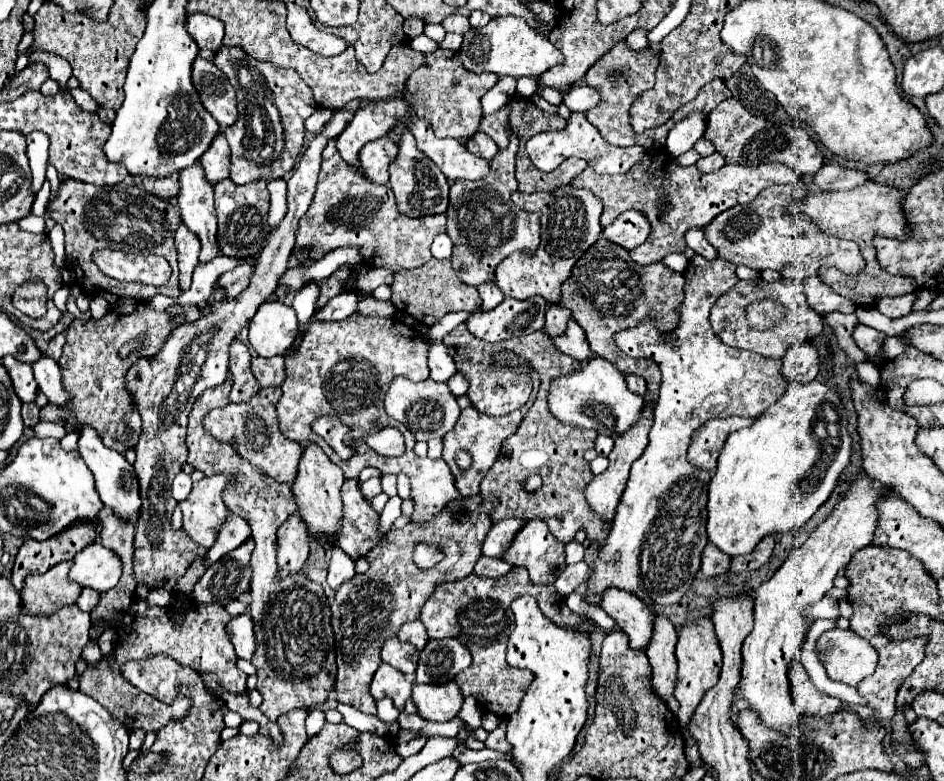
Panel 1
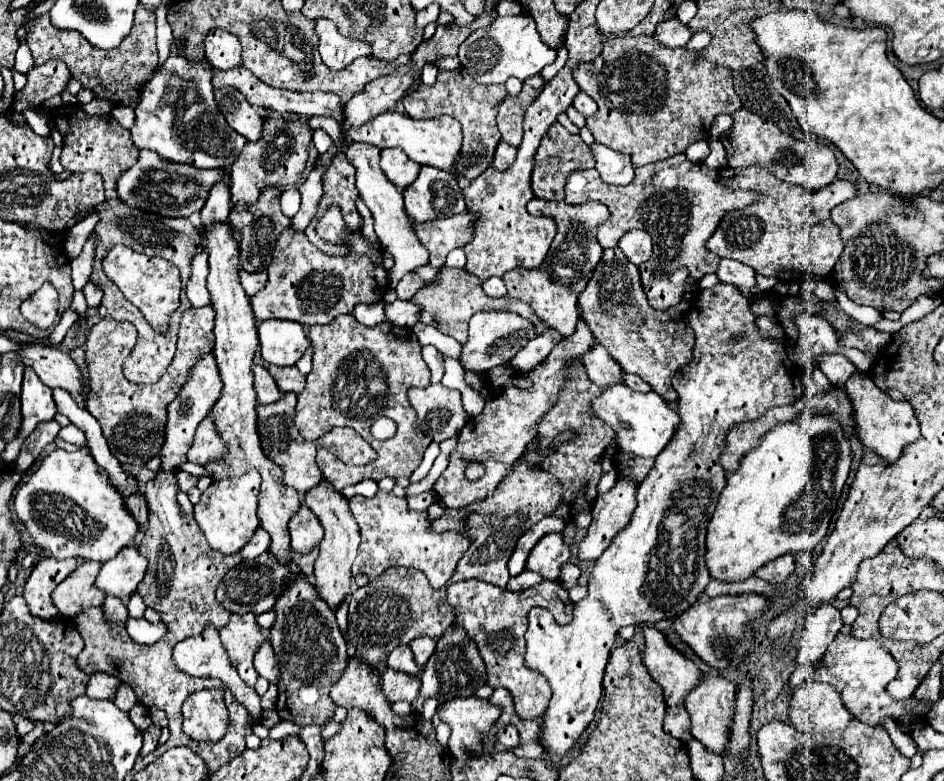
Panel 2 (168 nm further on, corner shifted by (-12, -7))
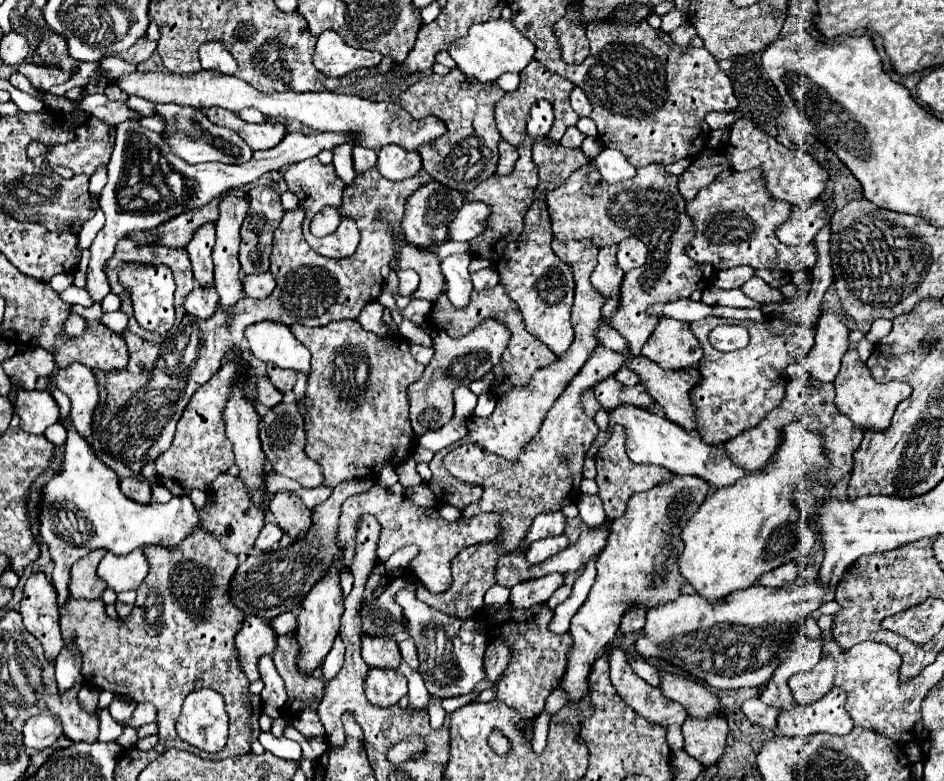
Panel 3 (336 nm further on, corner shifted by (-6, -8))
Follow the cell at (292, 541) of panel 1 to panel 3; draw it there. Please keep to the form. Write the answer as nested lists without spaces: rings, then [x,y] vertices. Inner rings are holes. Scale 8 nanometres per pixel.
[[[274,493],[268,511],[274,515],[276,525],[292,539],[304,535],[312,527],[312,513],[292,493]]]

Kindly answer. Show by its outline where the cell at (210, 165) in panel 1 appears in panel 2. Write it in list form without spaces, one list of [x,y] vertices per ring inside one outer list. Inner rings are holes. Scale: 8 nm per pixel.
[[[228,176],[226,182],[218,182],[218,186],[212,186],[210,196],[200,212],[202,216],[202,232],[208,232],[214,224],[226,222],[230,214],[230,188],[228,188]]]

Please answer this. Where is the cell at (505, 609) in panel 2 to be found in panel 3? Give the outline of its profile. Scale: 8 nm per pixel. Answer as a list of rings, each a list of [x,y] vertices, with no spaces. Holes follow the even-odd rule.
[[[506,603],[496,611],[482,607],[478,615],[480,619],[476,623],[478,631],[482,631],[484,635],[490,635],[492,639],[500,637],[500,641],[504,641],[512,649],[512,659],[496,685],[498,687],[496,699],[516,709],[524,719],[532,719],[540,715],[540,711],[544,709],[546,697],[558,687],[560,675],[564,675],[564,659],[566,659],[566,651],[570,647],[572,637],[570,633],[554,635],[548,629],[552,617],[554,617],[554,611],[546,603],[538,603],[530,609],[514,607],[512,603]]]

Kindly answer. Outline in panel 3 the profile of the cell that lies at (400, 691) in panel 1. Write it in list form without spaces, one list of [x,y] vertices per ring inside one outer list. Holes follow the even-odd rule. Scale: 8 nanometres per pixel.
[[[370,669],[364,691],[368,701],[374,705],[396,705],[404,695],[408,695],[408,679],[392,669]]]

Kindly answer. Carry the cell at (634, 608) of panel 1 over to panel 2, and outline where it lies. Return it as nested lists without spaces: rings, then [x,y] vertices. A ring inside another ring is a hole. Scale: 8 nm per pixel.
[[[638,626],[646,638],[644,664],[650,676],[664,688],[664,702],[668,706],[684,704],[686,696],[700,684],[702,674],[690,658],[674,650],[664,634],[654,626]]]

